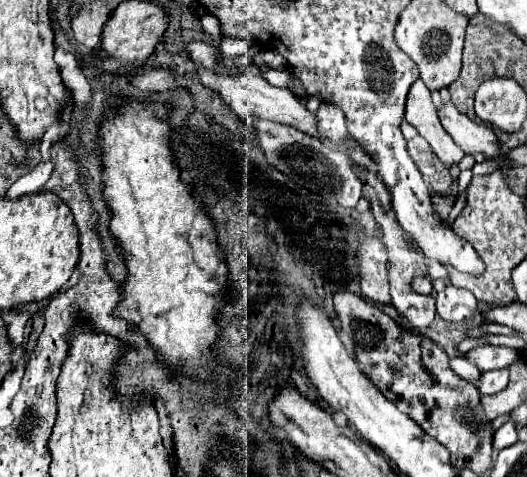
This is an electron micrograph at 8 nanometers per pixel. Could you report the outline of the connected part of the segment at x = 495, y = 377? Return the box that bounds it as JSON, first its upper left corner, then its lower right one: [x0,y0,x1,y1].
[479,369,509,395]

